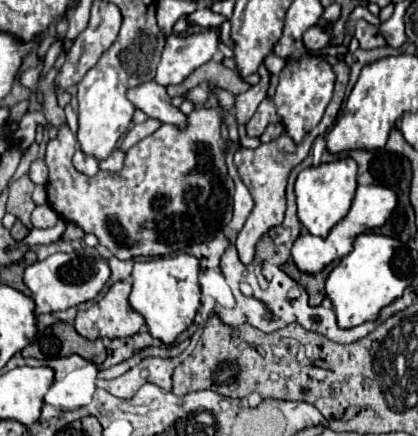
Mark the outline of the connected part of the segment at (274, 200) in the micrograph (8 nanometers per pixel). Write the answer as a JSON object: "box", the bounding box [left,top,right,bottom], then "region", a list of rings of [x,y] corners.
{"box":[235,64,349,264],"region":[[[335,64],[335,74],[337,74],[337,82],[335,82],[335,96],[331,98],[327,110],[325,110],[325,116],[319,124],[303,138],[301,144],[295,144],[289,134],[281,134],[277,140],[269,142],[269,144],[261,144],[259,148],[251,150],[251,148],[237,148],[235,150],[235,164],[239,168],[239,176],[243,180],[243,184],[249,188],[253,200],[255,200],[255,208],[253,212],[249,214],[243,230],[239,232],[237,236],[237,250],[239,250],[239,260],[243,264],[249,264],[253,260],[253,254],[255,254],[255,244],[259,242],[259,238],[269,232],[269,228],[273,226],[279,226],[283,222],[283,214],[285,214],[285,186],[287,186],[287,178],[291,174],[291,170],[301,164],[309,150],[311,150],[313,140],[321,134],[326,132],[327,128],[335,122],[337,118],[337,112],[341,108],[341,102],[343,102],[343,96],[345,96],[345,86],[349,82],[349,66],[347,64]]]}

